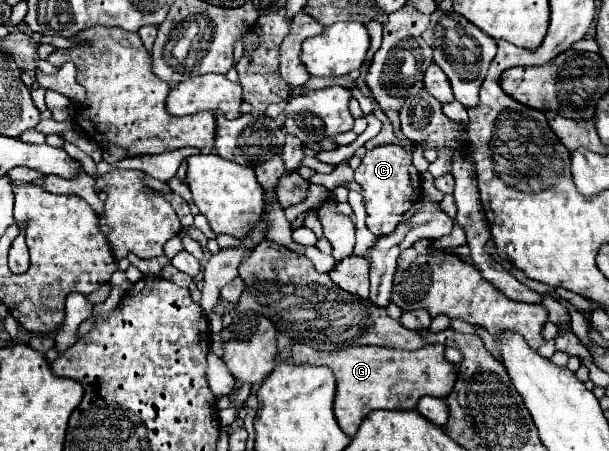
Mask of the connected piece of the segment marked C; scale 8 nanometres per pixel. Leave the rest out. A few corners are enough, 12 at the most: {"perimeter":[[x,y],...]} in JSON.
{"perimeter":[[377,145],[355,169],[367,227],[393,233],[421,193],[403,145]]}

